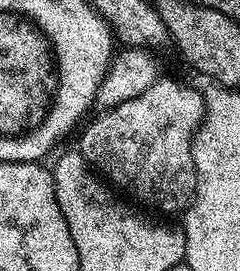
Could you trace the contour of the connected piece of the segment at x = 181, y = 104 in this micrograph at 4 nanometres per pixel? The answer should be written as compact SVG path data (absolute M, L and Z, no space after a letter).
M159 77L153 85L149 85L149 89L145 89L145 93L116 107L108 107L99 114L103 115L97 116L87 128L82 128L83 136L77 143L77 149L92 168L100 176L110 180L116 188L124 187L132 200L140 199L159 211L186 212L189 201L195 197L195 166L191 142L195 140L195 130L203 119L203 91L200 88L186 87L175 79Z

